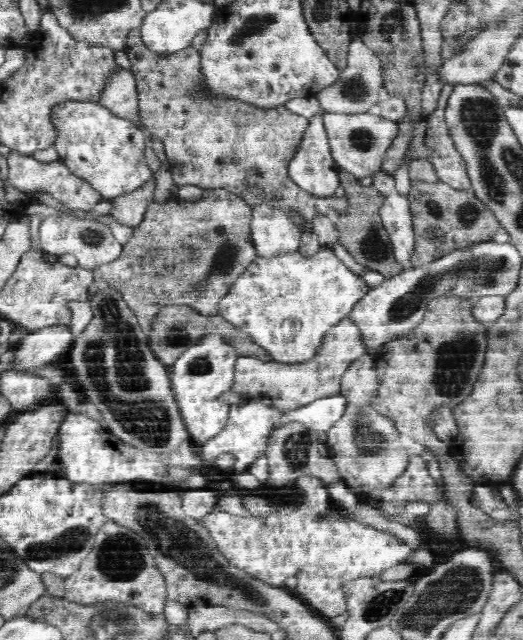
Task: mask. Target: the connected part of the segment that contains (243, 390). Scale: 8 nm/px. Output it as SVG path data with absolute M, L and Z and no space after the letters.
M350 317L336 324L322 352L316 358L302 364L285 364L262 361L250 356L239 356L236 362L236 380L232 391L250 400L263 400L282 411L299 408L316 400L341 392L341 379L354 360L368 354L368 342L362 329Z

